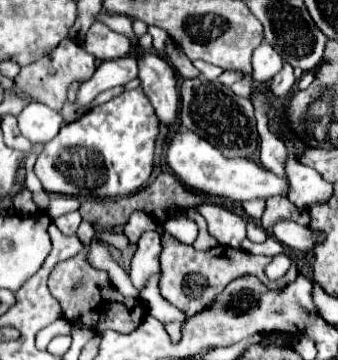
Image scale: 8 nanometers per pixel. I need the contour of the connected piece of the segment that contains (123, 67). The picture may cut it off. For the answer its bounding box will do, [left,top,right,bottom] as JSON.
[75,54,139,108]

